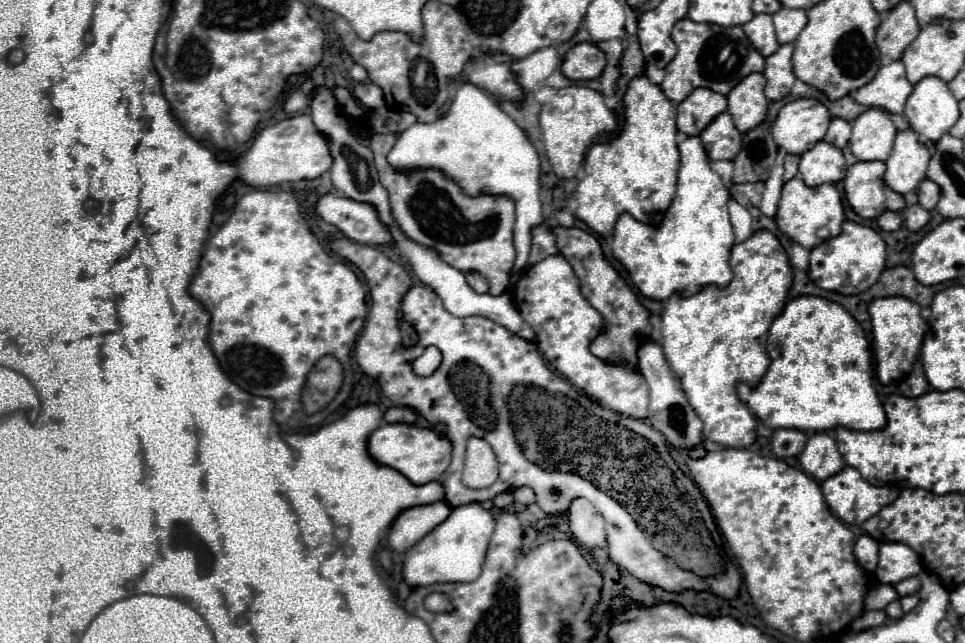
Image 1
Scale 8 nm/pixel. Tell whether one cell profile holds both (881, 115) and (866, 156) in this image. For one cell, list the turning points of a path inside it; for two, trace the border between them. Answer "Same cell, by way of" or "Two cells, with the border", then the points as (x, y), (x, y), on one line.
Same cell, by way of (880, 144)

